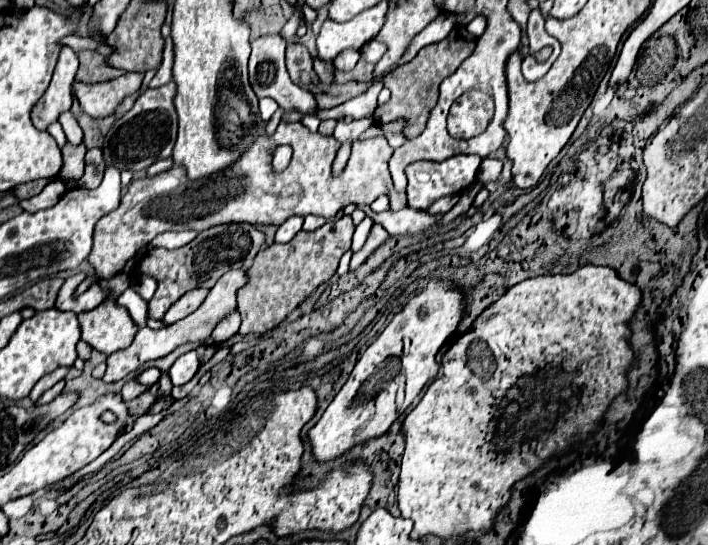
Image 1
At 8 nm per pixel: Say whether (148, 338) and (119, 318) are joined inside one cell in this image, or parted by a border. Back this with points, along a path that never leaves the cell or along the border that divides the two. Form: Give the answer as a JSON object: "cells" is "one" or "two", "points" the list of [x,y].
{"cells":"two","points":[[108,356],[112,355],[115,351],[119,351],[119,349],[129,347],[140,328]]}

